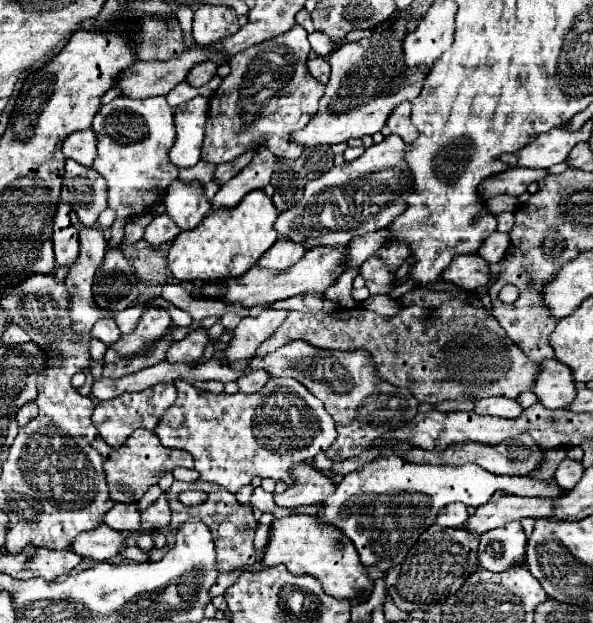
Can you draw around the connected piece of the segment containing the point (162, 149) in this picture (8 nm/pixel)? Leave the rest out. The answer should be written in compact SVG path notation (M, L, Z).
M119 96L101 106L91 130L97 138L97 158L93 168L109 184L109 208L117 212L117 218L133 218L149 212L145 208L157 204L167 186L177 180L177 168L169 162L169 150L175 142L173 110L165 96L143 100Z

